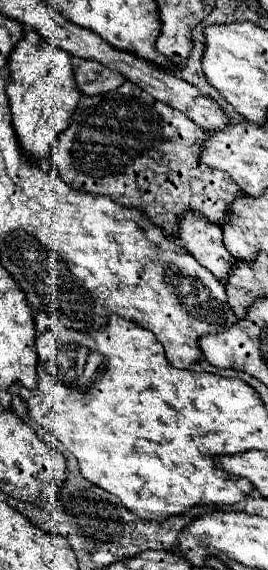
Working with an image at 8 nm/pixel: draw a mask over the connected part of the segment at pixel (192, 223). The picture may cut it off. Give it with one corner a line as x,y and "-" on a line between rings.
185,212
185,216
181,216
177,238
217,280
225,280
229,266
235,260
223,246
221,236
221,226
201,220
197,212

